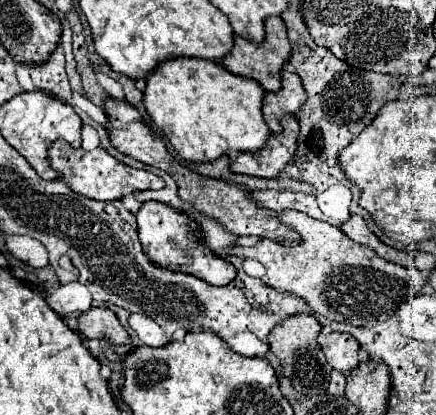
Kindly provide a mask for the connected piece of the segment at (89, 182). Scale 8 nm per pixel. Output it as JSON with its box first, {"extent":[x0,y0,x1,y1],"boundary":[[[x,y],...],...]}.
{"extent":[49,140,163,200],"boundary":[[[55,140],[49,148],[49,162],[55,172],[61,174],[61,178],[73,188],[73,192],[83,194],[87,198],[95,200],[119,200],[125,194],[133,194],[139,190],[159,190],[163,188],[163,180],[155,176],[149,170],[137,170],[131,168],[117,158],[113,158],[107,150],[95,148],[93,152],[87,152],[83,148],[73,148],[65,140]]]}

